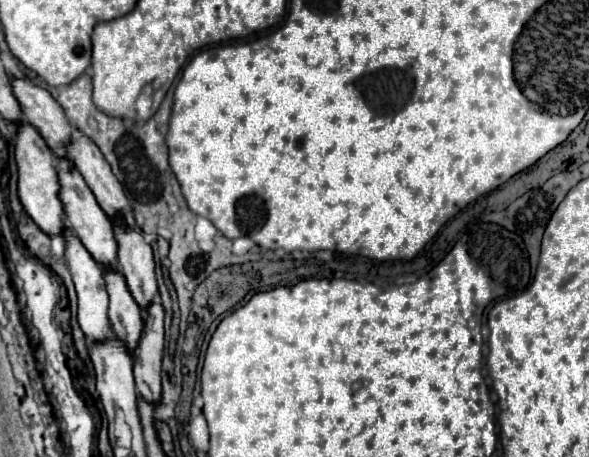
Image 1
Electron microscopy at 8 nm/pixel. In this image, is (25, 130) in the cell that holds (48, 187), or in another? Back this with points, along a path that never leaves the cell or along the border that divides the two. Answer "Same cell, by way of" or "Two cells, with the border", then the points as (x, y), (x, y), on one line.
Same cell, by way of (30, 159)

